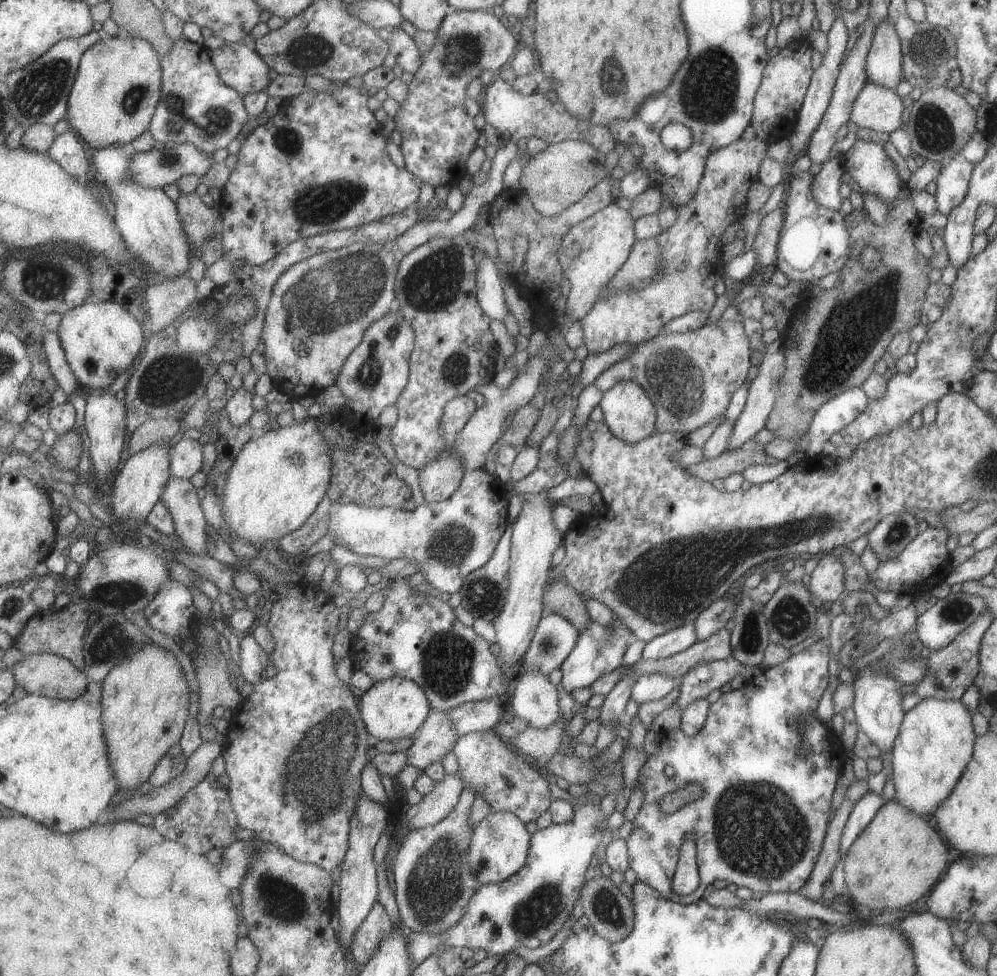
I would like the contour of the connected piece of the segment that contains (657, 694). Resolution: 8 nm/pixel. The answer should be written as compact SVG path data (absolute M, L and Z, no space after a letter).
M659 673L640 675L632 686L630 698L639 705L664 697L670 690L681 684L681 677L666 677Z

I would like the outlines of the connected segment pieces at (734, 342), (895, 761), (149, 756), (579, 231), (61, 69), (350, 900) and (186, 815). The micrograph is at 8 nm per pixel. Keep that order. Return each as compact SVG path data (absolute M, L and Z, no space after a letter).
M720 318L716 322L705 323L702 327L685 332L661 329L653 338L629 346L632 346L629 356L614 362L594 380L593 384L601 392L605 392L617 381L635 381L656 408L654 432L657 433L672 432L686 436L710 420L724 416L731 395L743 382L746 383L751 352L742 321Z
M930 698L922 699L904 713L890 748L892 773L889 778L894 783L895 801L923 818L934 814L938 804L948 798L972 757L976 736L973 735L971 716L960 700Z
M152 641L139 645L130 656L117 664L103 681L103 720L105 738L108 742L110 761L114 773L120 782L120 788L133 789L137 794L143 782L149 782L154 770L160 765L162 758L173 748L179 745L184 737L185 729L191 716L192 693L183 672L179 658L172 651Z
M609 203L591 216L576 222L561 237L557 247L557 258L562 274L569 281L564 316L579 321L591 310L593 303L602 294L605 283L612 278L621 263L625 262L635 242L634 220L616 203Z
M92 31L76 39L63 39L39 60L5 77L11 91L13 114L24 129L35 123L55 126L59 120L68 116L68 100L80 71L82 56L99 41L100 31Z
M362 790L356 798L356 810L351 818L351 830L349 832L348 850L340 871L338 887L340 888L337 904L339 922L340 947L343 952L350 948L358 926L363 922L373 903L377 900L378 888L376 881L376 868L374 863L374 846L385 829L387 813L382 804L371 800Z
M212 773L195 785L173 808L156 815L154 825L167 838L188 846L200 855L215 849L228 849L239 841L239 832L244 829L234 809L228 787L223 786L221 780Z

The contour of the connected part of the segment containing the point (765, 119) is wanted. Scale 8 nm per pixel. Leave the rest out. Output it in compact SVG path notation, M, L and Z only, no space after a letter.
M803 37L789 46L779 49L777 54L767 59L763 76L754 96L750 126L759 140L770 142L785 139L798 117L811 75L811 47Z

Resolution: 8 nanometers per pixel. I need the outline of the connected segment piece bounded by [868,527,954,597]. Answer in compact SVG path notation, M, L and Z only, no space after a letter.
M929 527L923 532L918 532L917 536L901 551L901 554L893 560L879 563L877 569L868 574L869 582L873 584L874 590L892 590L897 594L917 597L938 586L951 572L954 565L950 552L945 547L948 536L946 530L939 527Z

